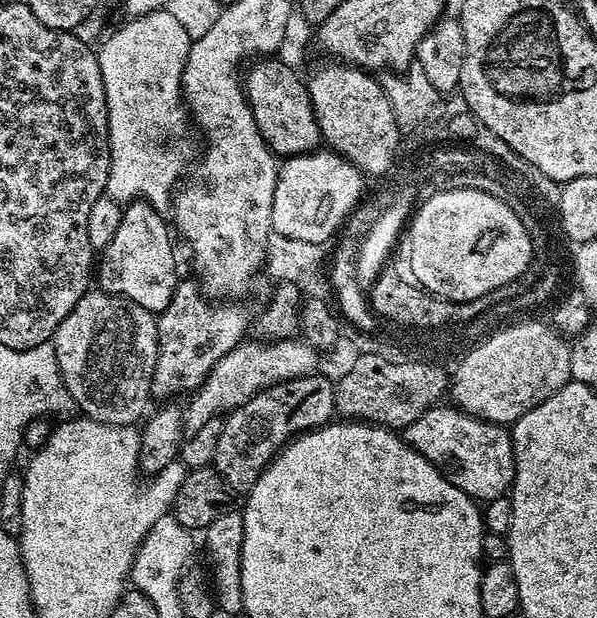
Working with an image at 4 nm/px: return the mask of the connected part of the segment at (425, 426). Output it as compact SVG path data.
M457 406L429 408L416 422L412 422L404 430L404 439L425 460L432 462L438 471L452 486L456 486L464 494L468 494L475 502L494 500L497 496L509 493L514 482L514 442L511 433L503 425L494 424L490 420L482 420L479 416L469 416Z

